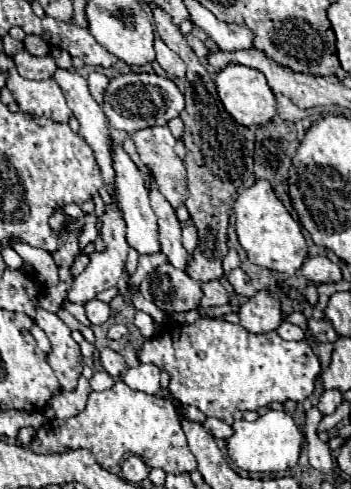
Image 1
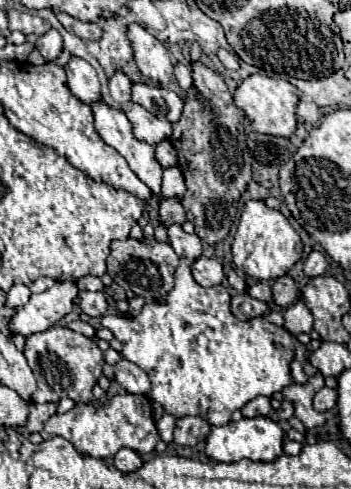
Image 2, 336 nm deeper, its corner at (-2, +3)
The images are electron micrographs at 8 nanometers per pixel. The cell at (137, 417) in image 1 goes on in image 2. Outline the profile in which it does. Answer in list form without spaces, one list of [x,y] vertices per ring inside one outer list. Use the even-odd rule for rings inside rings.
[[[115,395],[109,399],[107,405],[93,405],[93,403],[77,403],[71,411],[63,415],[53,415],[43,427],[43,437],[65,437],[71,441],[79,453],[87,453],[91,457],[111,459],[119,449],[127,447],[137,453],[151,453],[159,443],[159,431],[153,419],[151,399],[147,395]]]

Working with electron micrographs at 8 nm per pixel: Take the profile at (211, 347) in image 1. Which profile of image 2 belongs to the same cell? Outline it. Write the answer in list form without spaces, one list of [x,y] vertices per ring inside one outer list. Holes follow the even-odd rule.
[[[181,259],[175,271],[175,287],[167,293],[165,303],[145,305],[137,317],[125,319],[119,315],[101,317],[101,325],[111,329],[115,339],[123,343],[121,355],[139,365],[151,379],[151,399],[157,401],[167,413],[179,417],[201,415],[211,425],[225,425],[231,421],[235,409],[257,395],[271,397],[293,383],[289,363],[295,357],[293,335],[285,327],[269,323],[265,317],[239,321],[229,309],[229,291],[225,287],[201,287],[191,275],[191,259]]]

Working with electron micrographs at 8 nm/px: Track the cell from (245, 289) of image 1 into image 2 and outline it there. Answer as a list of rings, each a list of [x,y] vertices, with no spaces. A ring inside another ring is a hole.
[[[255,281],[247,287],[247,293],[255,299],[261,299],[261,301],[267,301],[271,303],[271,285],[269,281]]]

